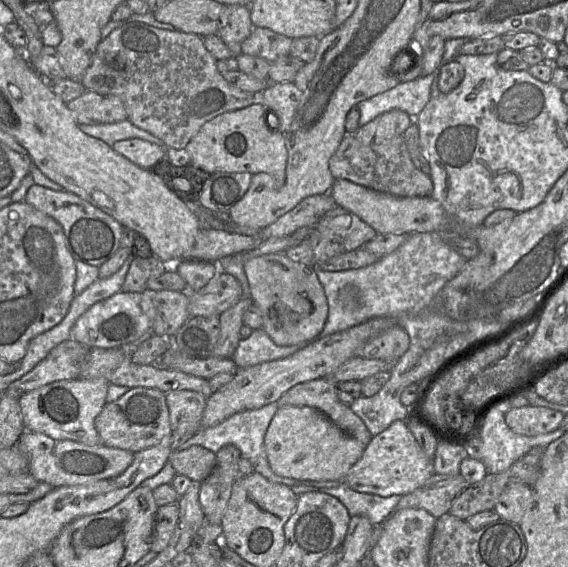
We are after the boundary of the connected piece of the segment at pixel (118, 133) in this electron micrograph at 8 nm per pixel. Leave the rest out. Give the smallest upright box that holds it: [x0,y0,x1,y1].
[79,119,169,172]

